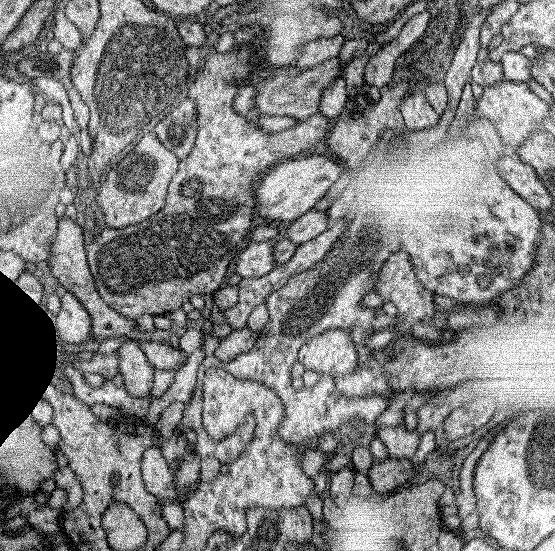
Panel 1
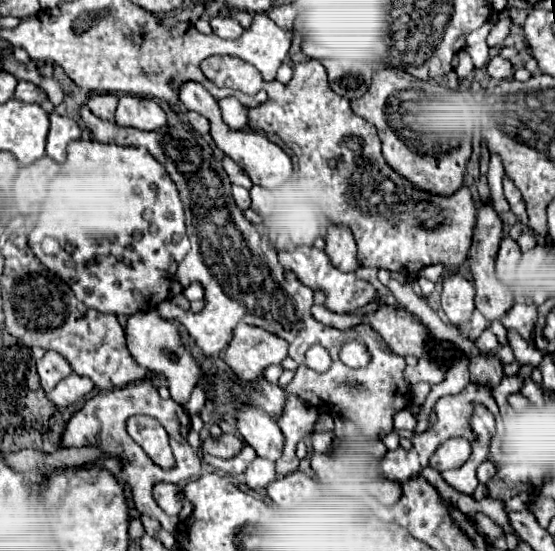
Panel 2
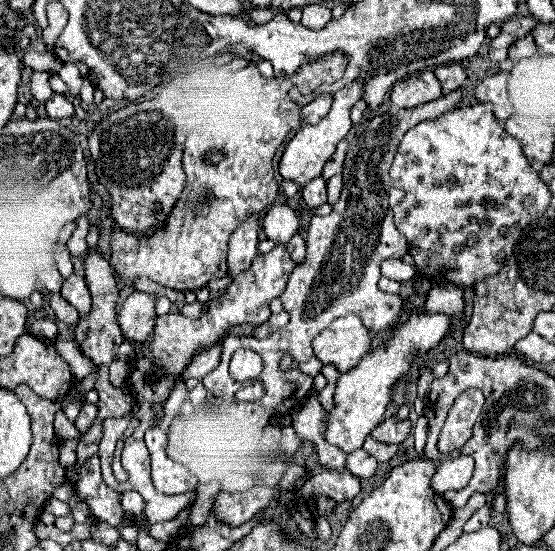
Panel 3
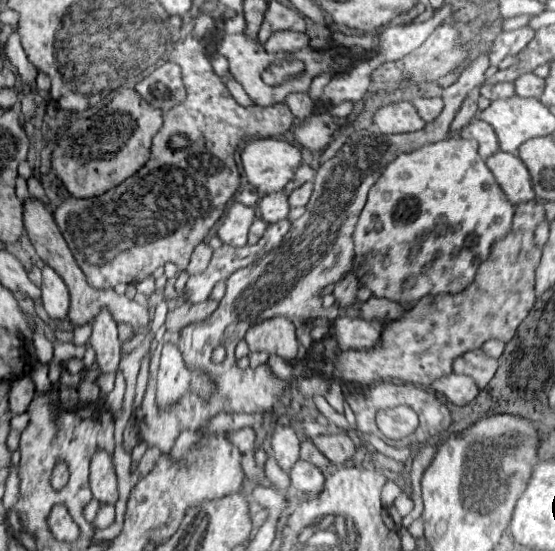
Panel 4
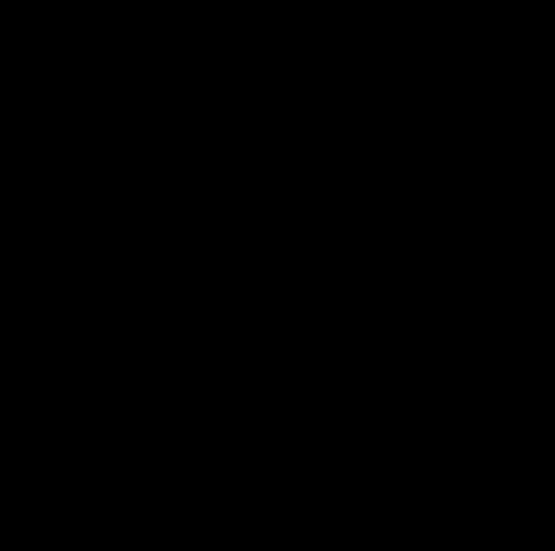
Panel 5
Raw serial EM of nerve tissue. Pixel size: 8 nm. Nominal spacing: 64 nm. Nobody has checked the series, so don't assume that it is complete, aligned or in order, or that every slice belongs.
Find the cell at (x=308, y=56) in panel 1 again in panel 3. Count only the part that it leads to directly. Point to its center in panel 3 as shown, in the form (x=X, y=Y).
(x=316, y=17)

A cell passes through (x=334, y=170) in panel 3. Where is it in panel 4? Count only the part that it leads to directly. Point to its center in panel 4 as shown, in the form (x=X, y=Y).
(x=305, y=173)

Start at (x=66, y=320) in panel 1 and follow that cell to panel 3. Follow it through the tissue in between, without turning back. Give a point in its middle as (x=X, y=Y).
(x=74, y=289)

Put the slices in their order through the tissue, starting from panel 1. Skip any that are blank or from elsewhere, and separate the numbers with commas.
1, 4, 2, 3

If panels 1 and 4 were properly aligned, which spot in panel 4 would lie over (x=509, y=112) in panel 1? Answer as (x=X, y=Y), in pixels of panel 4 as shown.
(x=515, y=121)

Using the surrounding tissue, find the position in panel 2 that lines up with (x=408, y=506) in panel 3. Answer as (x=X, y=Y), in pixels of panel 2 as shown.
(x=221, y=523)

